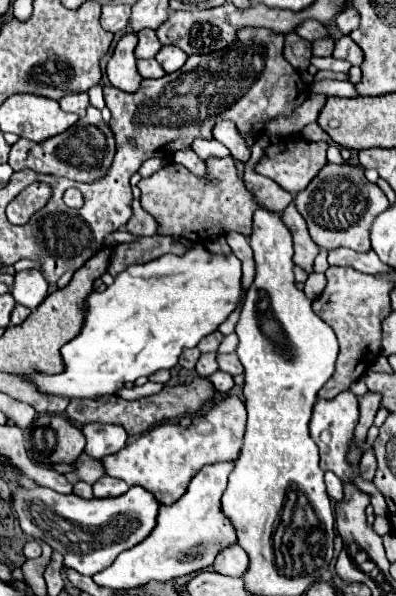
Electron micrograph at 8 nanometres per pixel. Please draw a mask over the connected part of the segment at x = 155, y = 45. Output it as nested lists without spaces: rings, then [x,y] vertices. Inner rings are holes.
[[[143,29],[137,37],[139,37],[139,45],[135,49],[137,59],[151,59],[151,57],[155,57],[159,53],[161,43],[159,43],[153,29]]]

